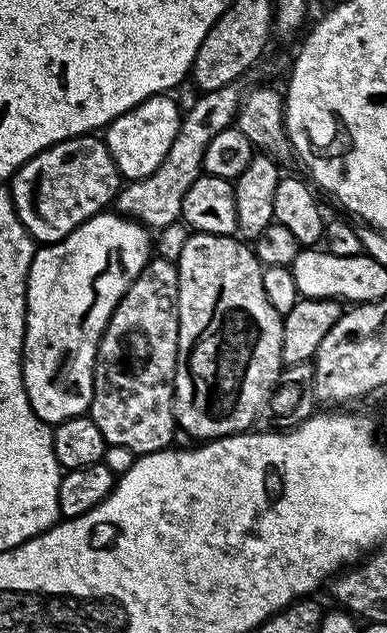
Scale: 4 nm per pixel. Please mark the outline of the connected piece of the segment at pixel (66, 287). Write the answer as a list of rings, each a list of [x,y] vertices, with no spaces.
[[[103,212],[95,218],[90,218],[84,224],[80,224],[66,238],[58,242],[42,244],[35,249],[34,259],[30,265],[30,271],[26,277],[26,335],[22,341],[22,383],[26,389],[26,395],[30,406],[36,412],[40,421],[47,424],[57,424],[69,418],[81,418],[89,411],[94,399],[94,365],[98,359],[98,345],[102,334],[106,331],[108,320],[116,308],[116,304],[124,296],[124,292],[140,276],[147,262],[152,257],[152,234],[141,222],[135,222],[133,218],[125,217],[117,212]]]

